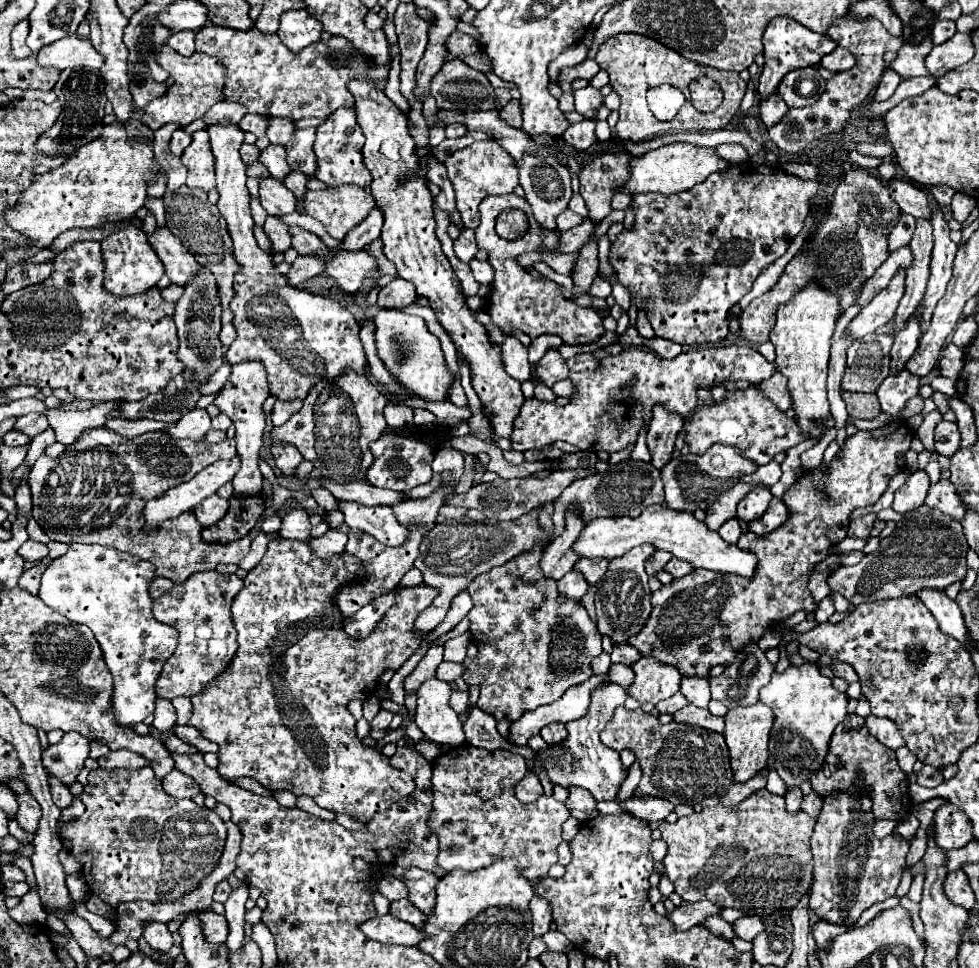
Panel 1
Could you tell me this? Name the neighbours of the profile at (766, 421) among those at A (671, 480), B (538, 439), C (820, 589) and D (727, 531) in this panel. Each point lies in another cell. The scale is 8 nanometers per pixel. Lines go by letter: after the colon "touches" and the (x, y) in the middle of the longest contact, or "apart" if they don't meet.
A: touches (727, 445)
B: touches (692, 412)
C: apart
D: apart

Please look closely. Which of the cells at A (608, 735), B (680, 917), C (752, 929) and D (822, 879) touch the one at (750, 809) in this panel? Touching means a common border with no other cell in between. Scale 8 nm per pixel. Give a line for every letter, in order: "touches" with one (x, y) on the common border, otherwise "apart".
A: touches (711, 806)
B: touches (704, 900)
C: touches (754, 915)
D: touches (812, 857)

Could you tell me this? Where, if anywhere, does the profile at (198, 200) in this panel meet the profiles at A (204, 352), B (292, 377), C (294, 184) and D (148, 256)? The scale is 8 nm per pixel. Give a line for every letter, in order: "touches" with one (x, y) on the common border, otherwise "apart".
A: touches (216, 286)
B: touches (233, 251)
C: apart
D: apart

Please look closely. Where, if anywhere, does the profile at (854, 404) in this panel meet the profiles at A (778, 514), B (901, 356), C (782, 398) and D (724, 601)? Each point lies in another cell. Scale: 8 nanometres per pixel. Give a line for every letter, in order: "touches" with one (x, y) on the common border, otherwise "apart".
A: apart
B: apart
C: apart
D: touches (879, 401)

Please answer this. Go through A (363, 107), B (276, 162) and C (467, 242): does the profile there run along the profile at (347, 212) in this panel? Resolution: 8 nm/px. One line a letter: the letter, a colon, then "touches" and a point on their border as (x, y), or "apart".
A: touches (373, 199)
B: apart
C: apart

